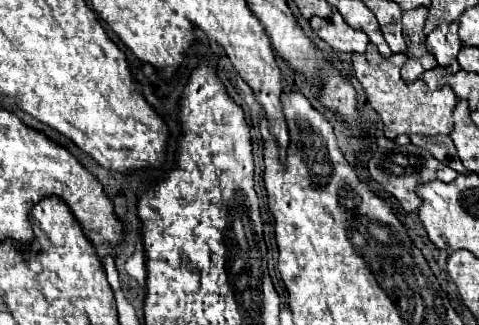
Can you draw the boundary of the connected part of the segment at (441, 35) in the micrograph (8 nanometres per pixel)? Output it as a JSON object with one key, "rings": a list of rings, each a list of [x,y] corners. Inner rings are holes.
{"rings":[[[457,23],[439,25],[427,35],[427,49],[437,59],[437,63],[451,73],[459,71],[457,53],[461,49],[461,39],[457,35]]]}

